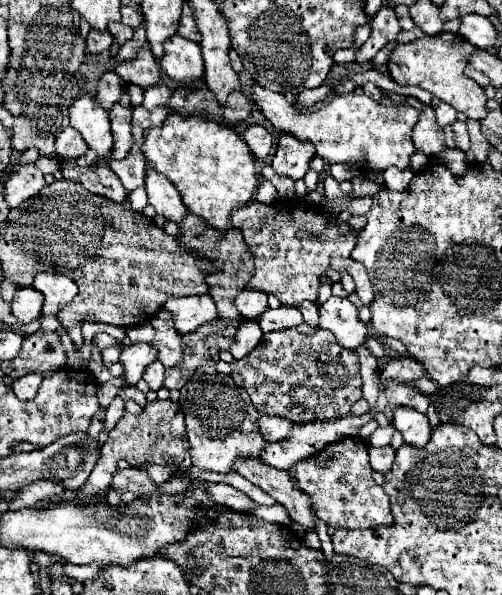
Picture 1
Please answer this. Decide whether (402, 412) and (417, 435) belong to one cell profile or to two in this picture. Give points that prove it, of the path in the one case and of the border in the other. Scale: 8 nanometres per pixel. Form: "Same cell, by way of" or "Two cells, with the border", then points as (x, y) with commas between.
Same cell, by way of (417, 428)

